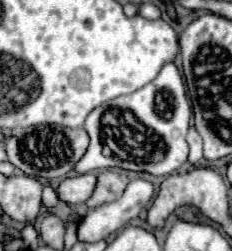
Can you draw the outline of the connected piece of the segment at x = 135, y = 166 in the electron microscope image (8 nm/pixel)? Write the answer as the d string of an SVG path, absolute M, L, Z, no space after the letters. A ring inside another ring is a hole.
M165 64L163 70L159 72L159 76L151 84L135 90L133 94L109 100L105 106L95 108L87 116L85 128L91 136L91 144L89 144L89 150L85 152L85 156L75 166L75 172L87 174L87 172L95 172L101 168L117 166L117 168L125 168L125 170L169 176L181 164L187 162L189 146L187 146L185 136L189 130L191 114L193 114L191 102L185 94L185 86L183 86L179 70L175 68L175 64ZM113 108L119 108L123 112L129 110L143 128L129 128L125 122L115 124L115 126L101 124L105 112L109 112Z

